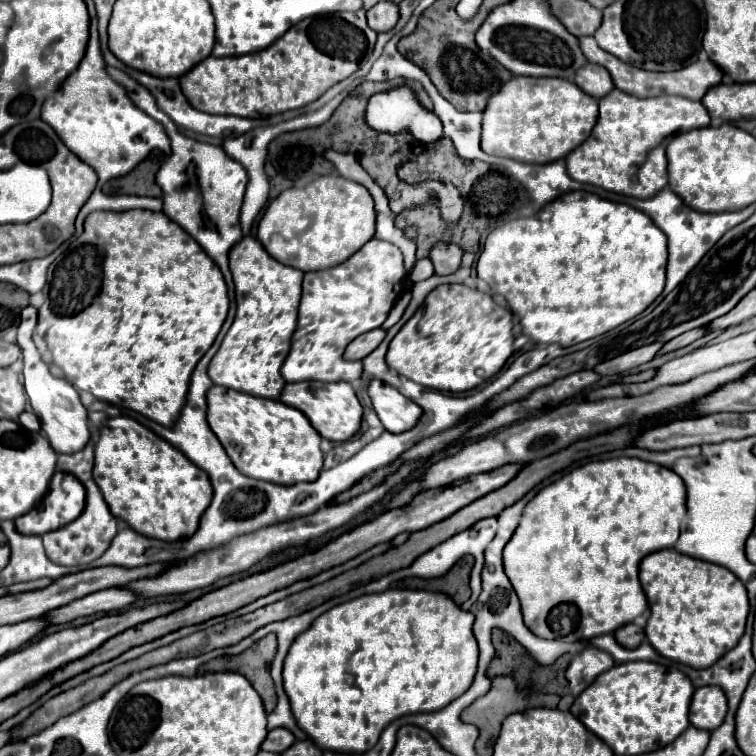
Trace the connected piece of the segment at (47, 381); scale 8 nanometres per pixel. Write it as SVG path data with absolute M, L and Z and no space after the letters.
M26 307L22 311L22 323L18 325L18 345L22 349L22 361L24 361L24 387L26 387L26 395L28 401L34 409L34 413L38 415L42 429L48 435L48 441L52 443L52 449L58 453L72 453L72 451L80 451L80 447L86 447L86 443L90 441L90 429L88 429L88 411L80 401L78 391L72 387L72 383L68 383L64 377L54 377L50 373L50 365L42 361L32 333L36 327L36 319L38 319L38 311L34 307Z

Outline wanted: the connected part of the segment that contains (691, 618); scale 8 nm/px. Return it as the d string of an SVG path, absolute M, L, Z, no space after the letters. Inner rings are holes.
M662 549L640 563L640 583L650 605L646 637L660 655L704 669L740 641L750 605L746 587L726 567Z

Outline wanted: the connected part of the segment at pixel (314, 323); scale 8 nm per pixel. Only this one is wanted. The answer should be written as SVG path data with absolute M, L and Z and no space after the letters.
M370 239L350 259L332 269L304 273L298 325L292 335L292 349L280 369L282 377L288 383L358 381L362 377L362 363L344 361L342 353L354 337L372 331L386 321L396 297L404 291L404 277L406 269L400 249L378 239Z

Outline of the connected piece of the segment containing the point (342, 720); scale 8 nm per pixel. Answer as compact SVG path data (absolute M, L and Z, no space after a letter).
M386 589L382 593L370 593L364 597L356 597L352 601L346 601L342 605L332 607L324 615L320 615L304 633L298 635L298 639L292 643L286 659L284 659L284 691L288 693L292 713L300 725L320 749L330 749L330 751L342 751L342 753L364 753L372 749L384 731L384 727L410 713L430 713L446 707L454 699L458 699L464 691L470 689L472 679L476 675L476 665L478 665L478 643L472 635L472 623L474 615L470 611L460 609L450 595L444 593L432 593L432 591L418 591L418 589Z

